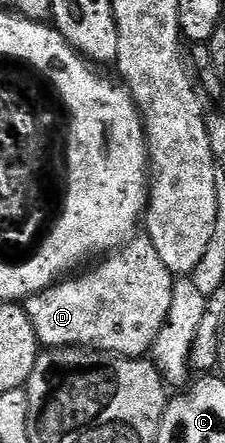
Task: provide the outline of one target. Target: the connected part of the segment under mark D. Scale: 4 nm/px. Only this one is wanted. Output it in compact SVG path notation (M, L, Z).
M147 236L133 238L96 265L85 269L79 276L69 276L55 282L50 288L26 299L23 308L34 328L37 343L44 348L79 346L105 354L118 354L122 358L147 355L170 316L171 301L174 298L174 275L168 271L166 264L162 264L158 248L154 248Z

